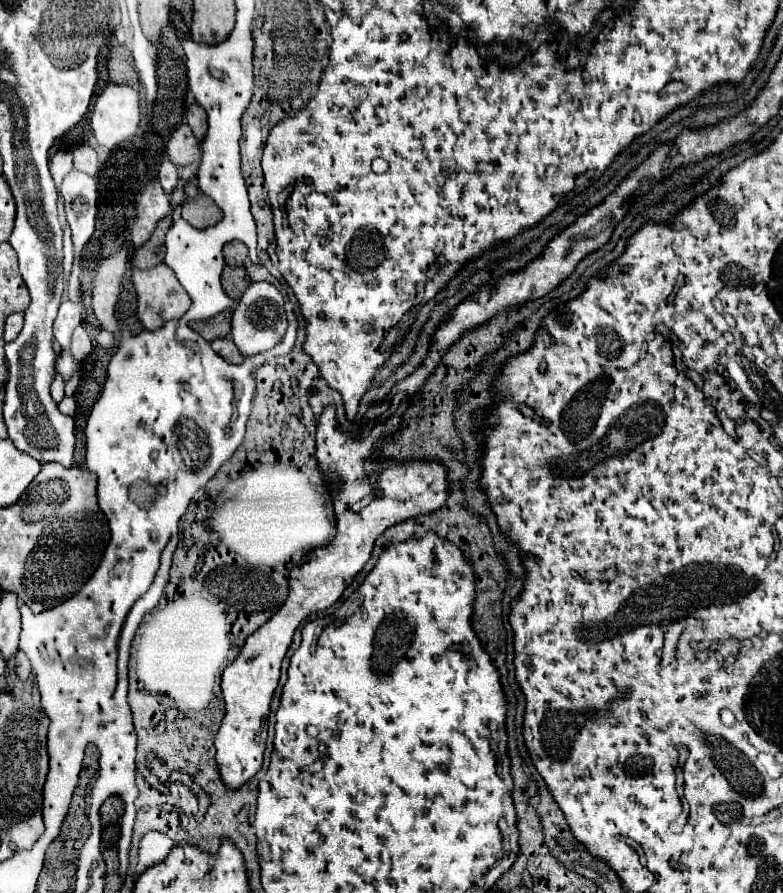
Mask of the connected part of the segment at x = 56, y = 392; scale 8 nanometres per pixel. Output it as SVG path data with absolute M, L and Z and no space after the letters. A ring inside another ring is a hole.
M56 370L56 376L54 376L54 382L52 382L52 386L50 386L50 392L52 392L52 398L54 398L56 402L60 402L60 400L64 398L64 378L60 376L58 370Z

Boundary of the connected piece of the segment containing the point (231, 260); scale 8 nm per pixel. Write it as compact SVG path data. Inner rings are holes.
M234 240L224 246L224 260L228 266L244 266L246 258L248 258L248 248L242 242Z

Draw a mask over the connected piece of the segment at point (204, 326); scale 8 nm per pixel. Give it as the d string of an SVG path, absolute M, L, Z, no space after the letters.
M224 310L222 314L216 314L214 318L190 322L190 328L196 330L204 340L212 342L212 340L216 340L220 336L228 336L230 334L230 318L232 318L232 312Z

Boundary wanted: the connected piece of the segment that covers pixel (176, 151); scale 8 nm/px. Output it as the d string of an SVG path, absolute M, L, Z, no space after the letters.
M182 124L168 142L168 156L176 166L186 166L194 160L200 160L200 142L192 134L192 128L188 124Z

